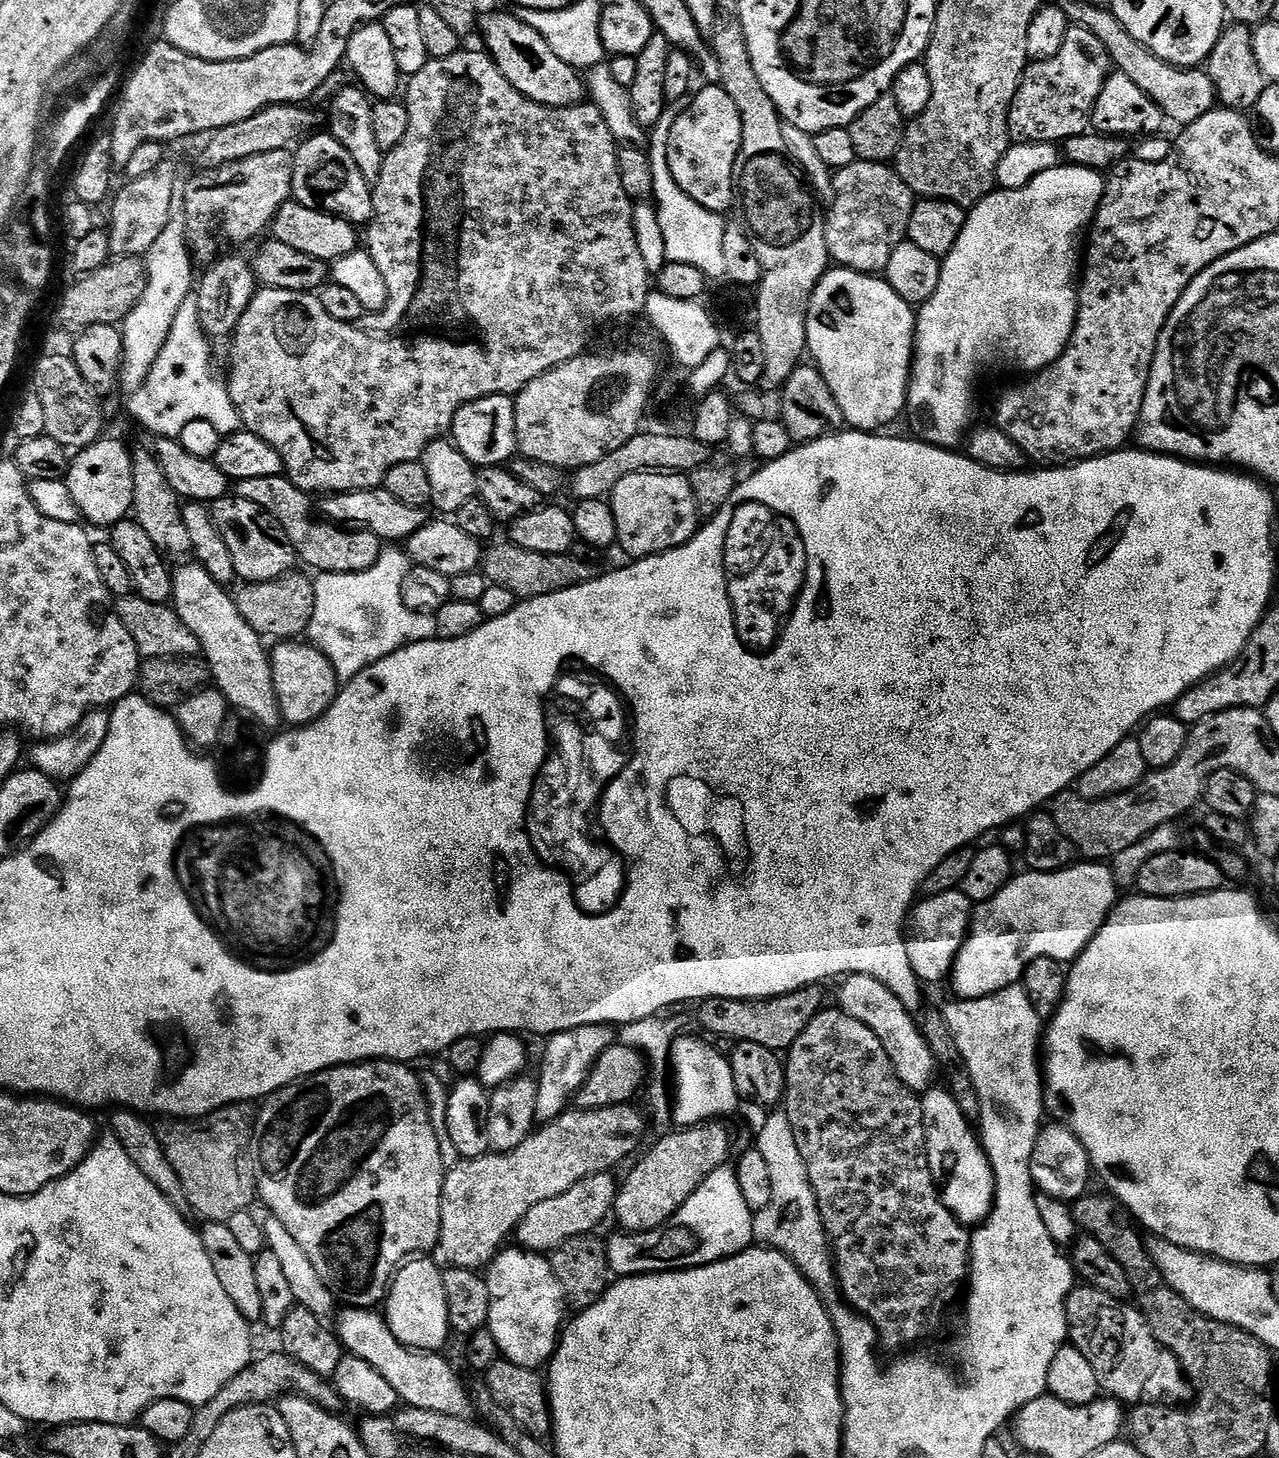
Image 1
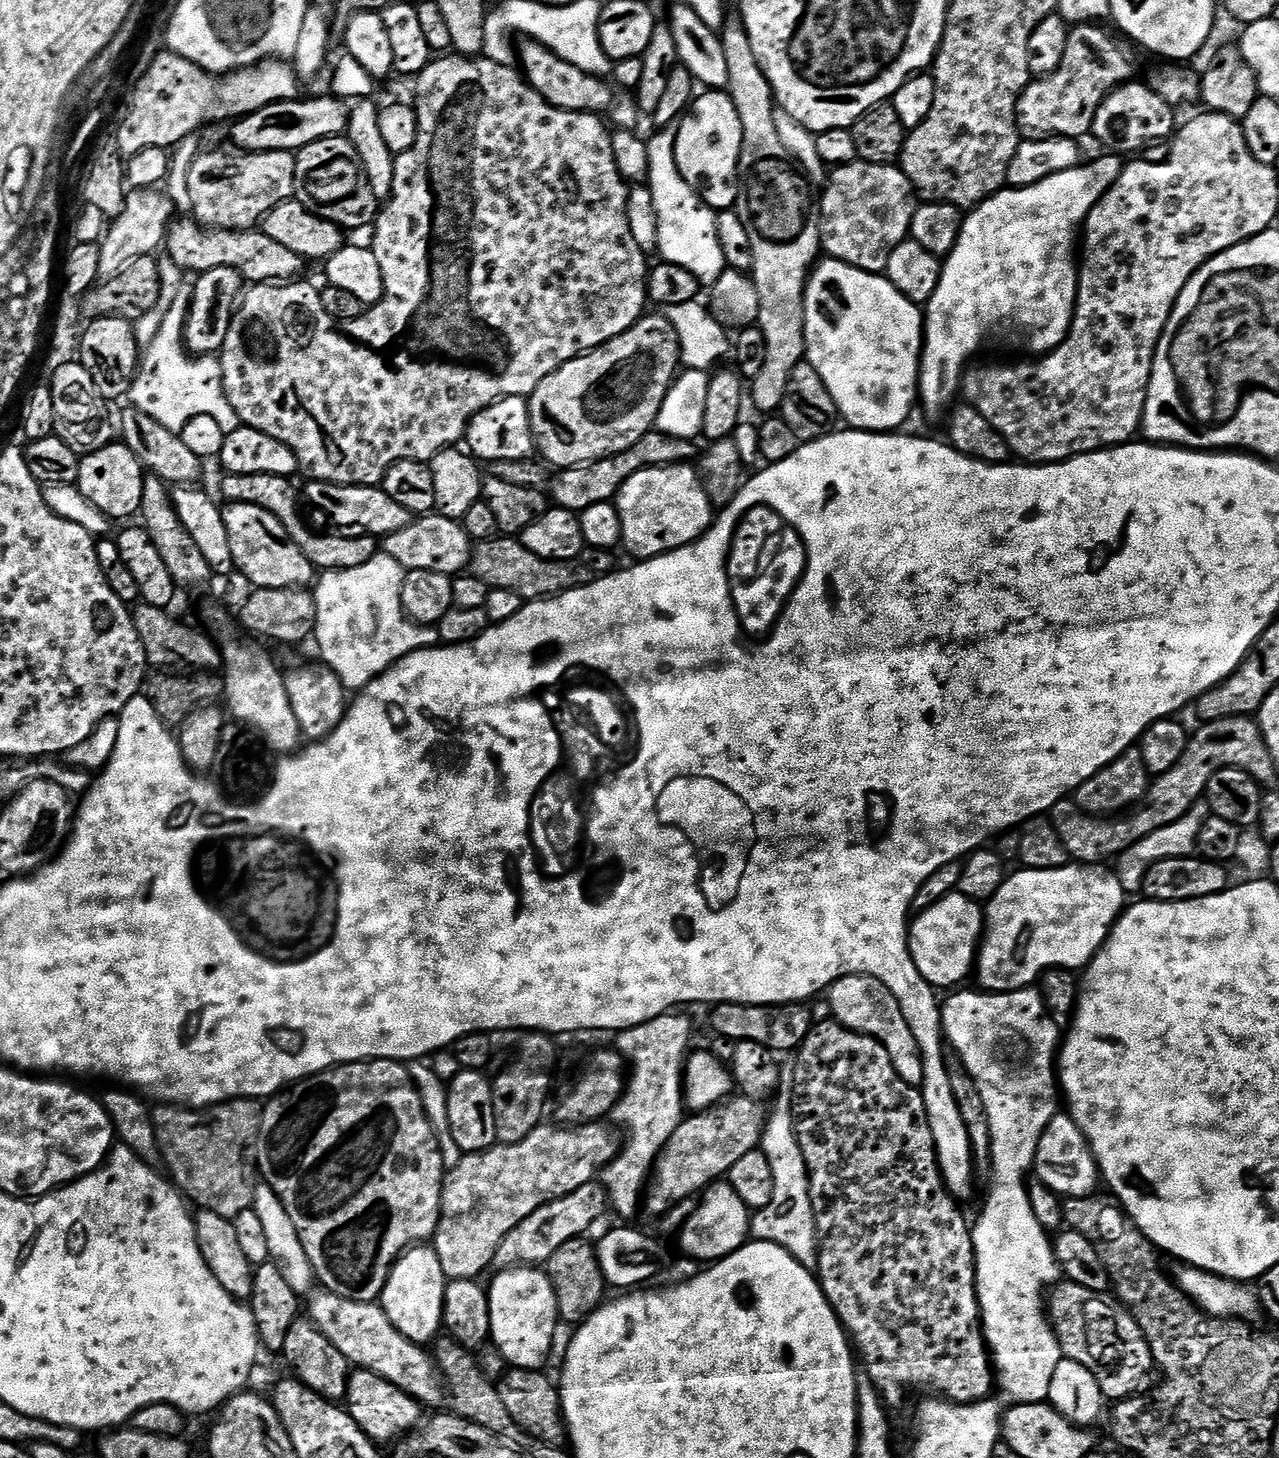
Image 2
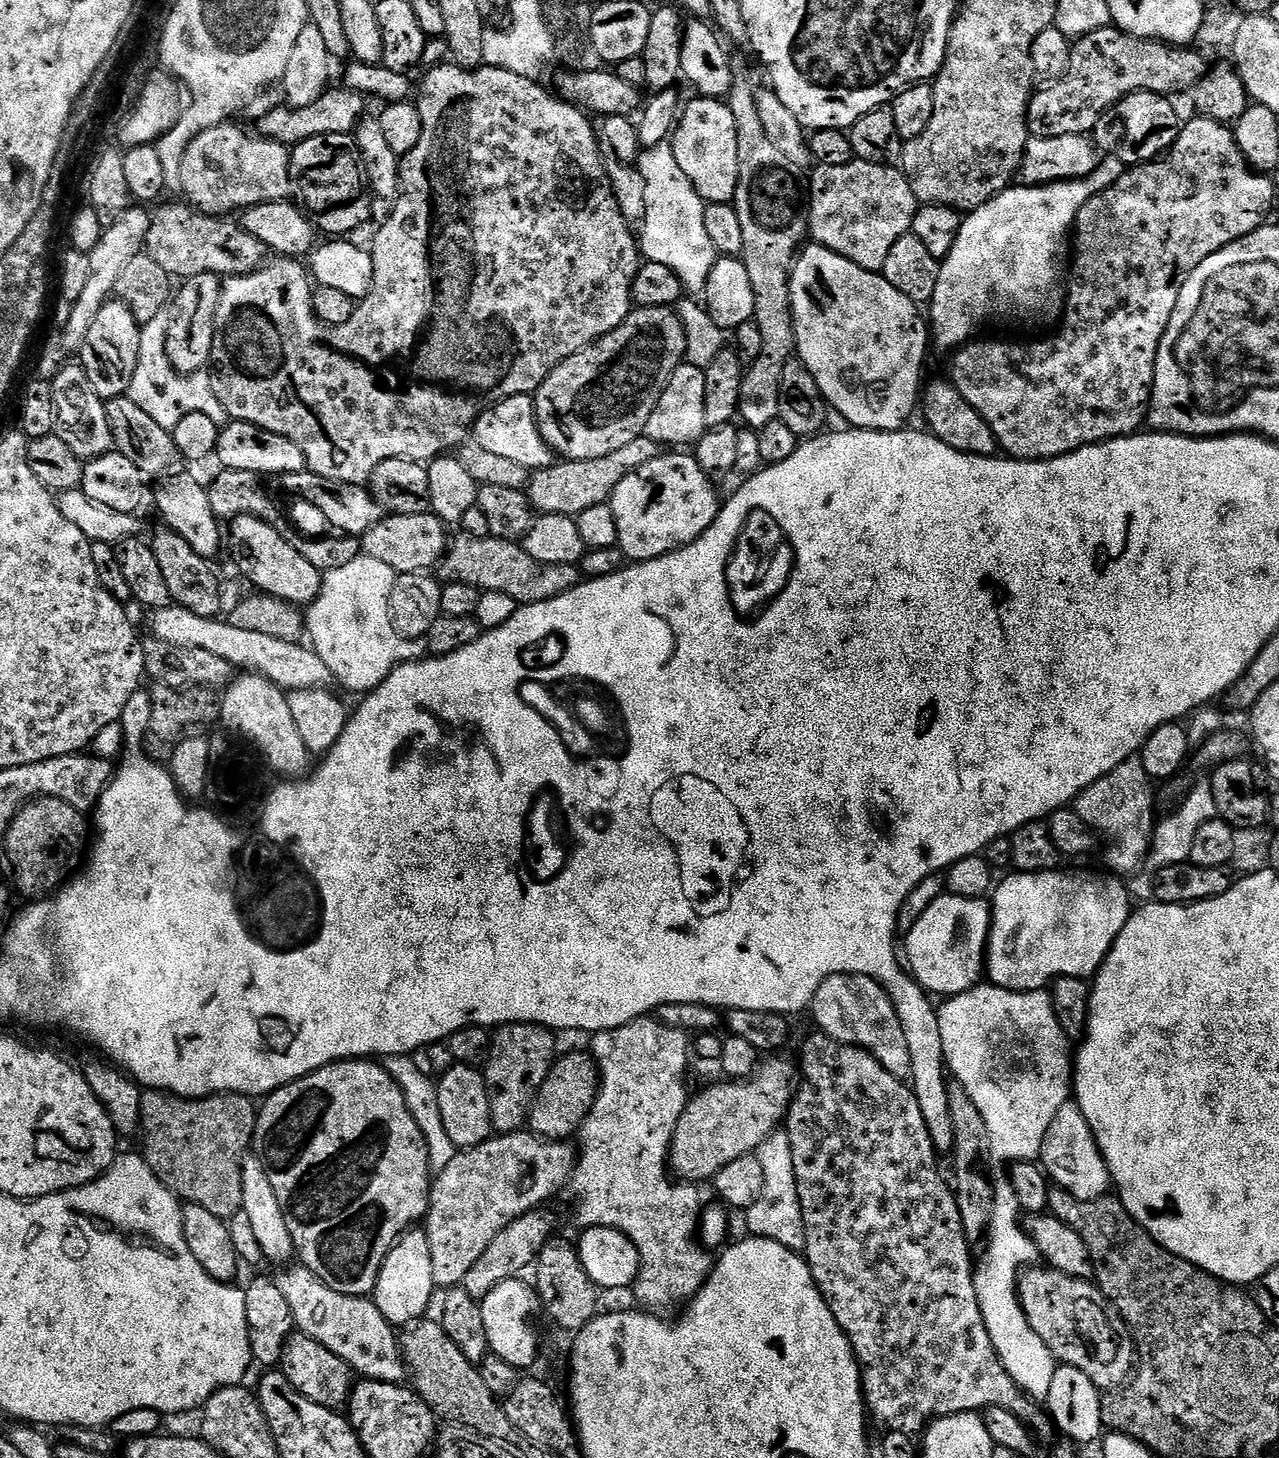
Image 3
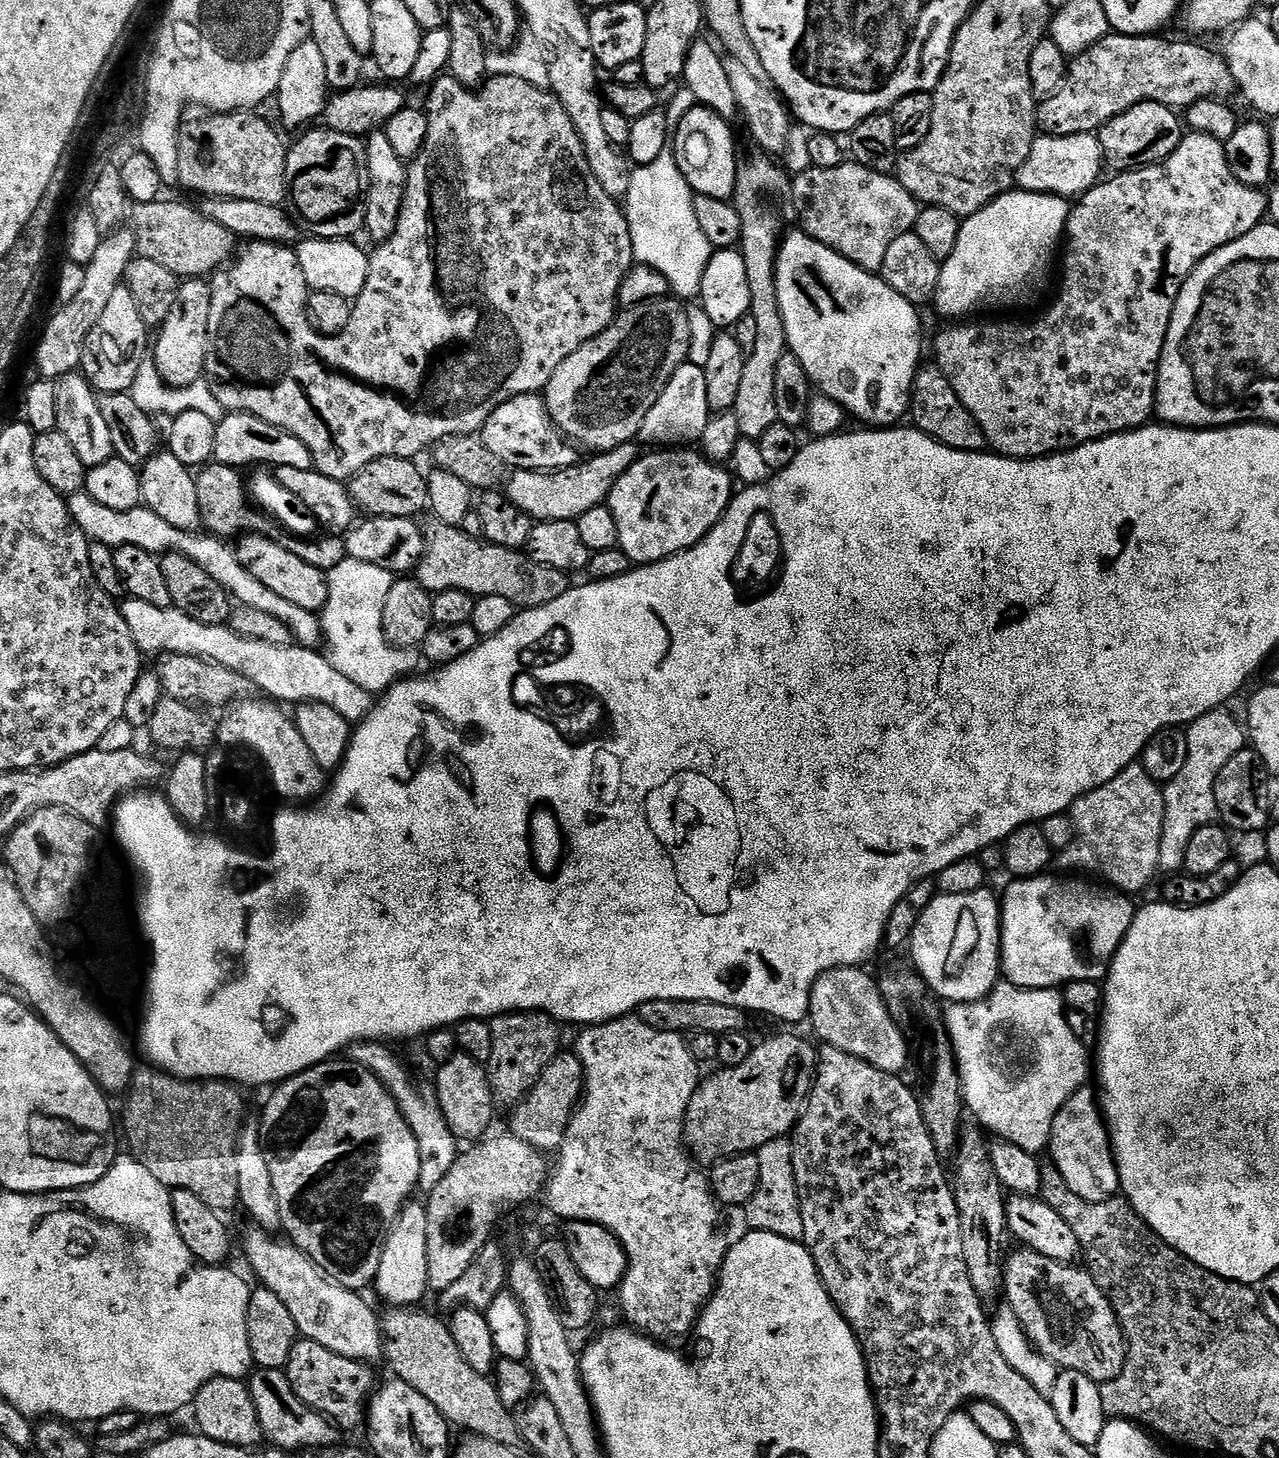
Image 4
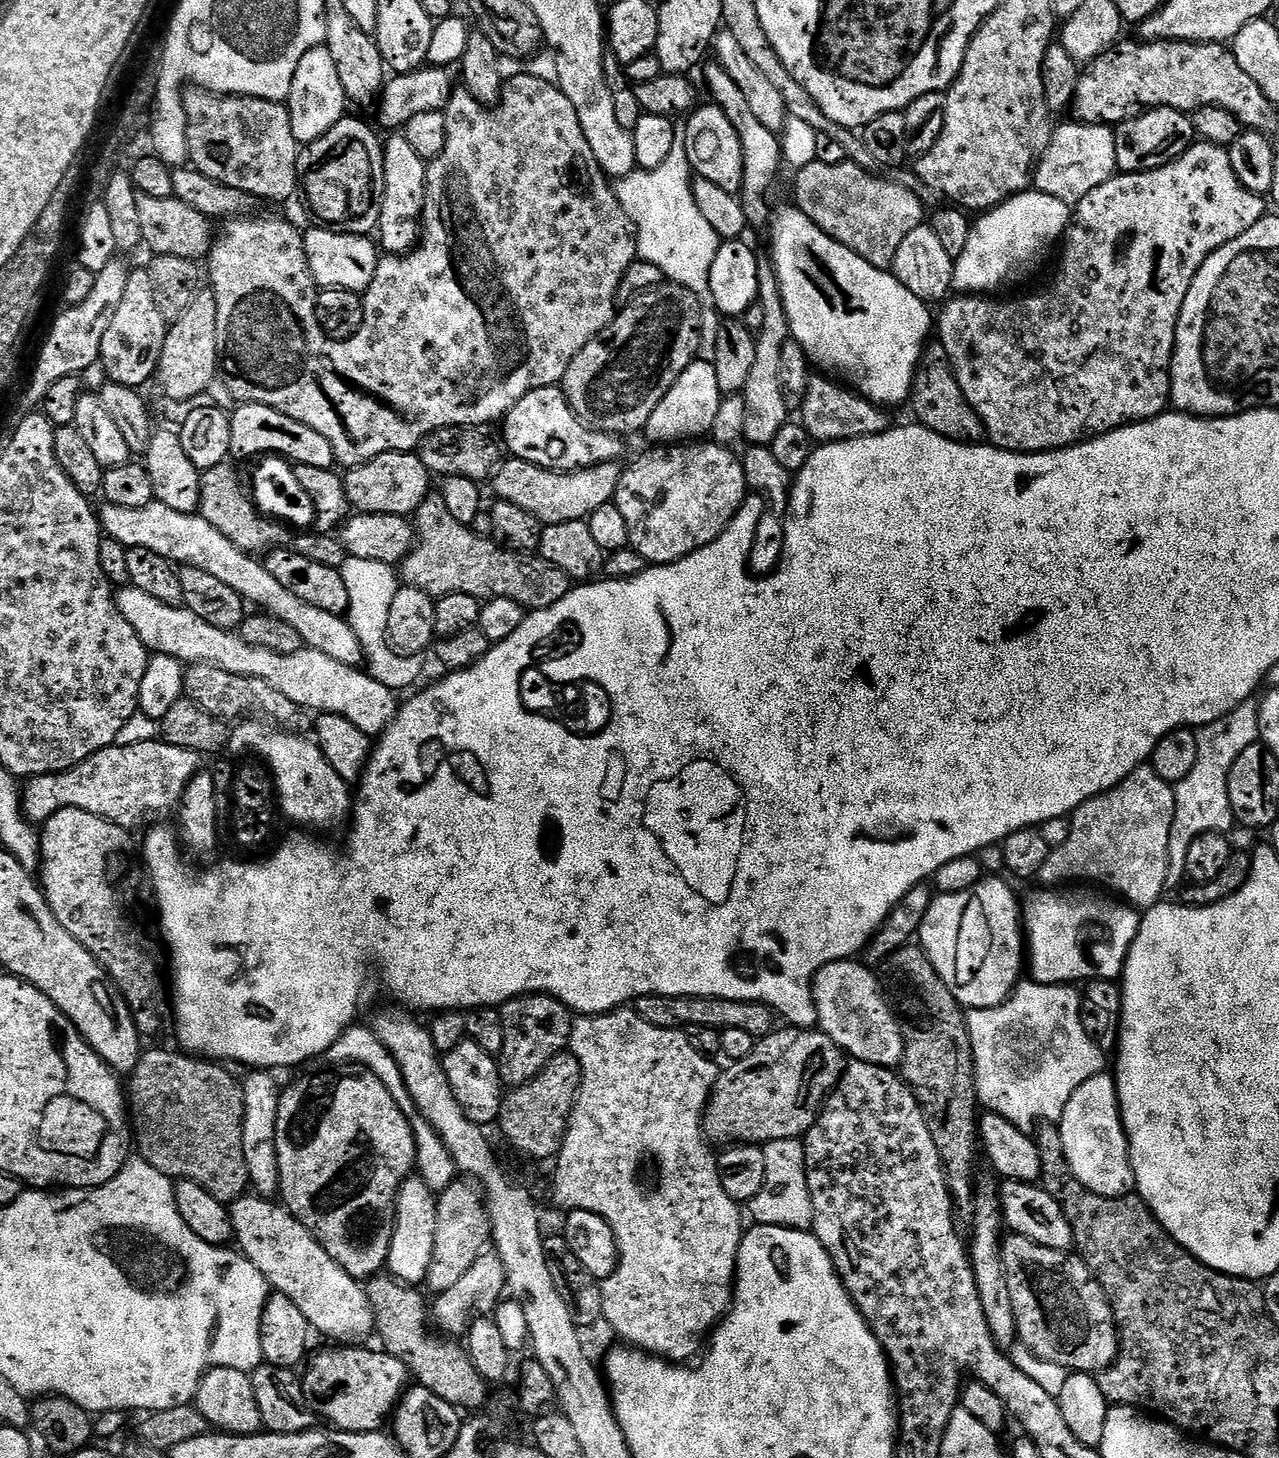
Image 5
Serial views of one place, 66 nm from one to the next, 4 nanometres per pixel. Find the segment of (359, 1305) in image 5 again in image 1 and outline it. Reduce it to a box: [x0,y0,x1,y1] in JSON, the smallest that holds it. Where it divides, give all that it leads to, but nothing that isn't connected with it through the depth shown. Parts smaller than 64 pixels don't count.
[334,1308,474,1417]

